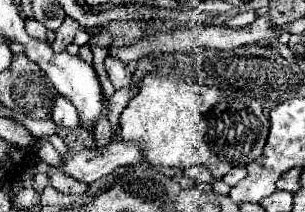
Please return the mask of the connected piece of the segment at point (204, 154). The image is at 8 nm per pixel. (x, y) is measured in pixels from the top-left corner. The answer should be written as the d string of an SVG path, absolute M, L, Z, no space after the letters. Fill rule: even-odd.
M146 75L140 83L138 95L122 111L120 127L122 127L122 139L138 143L150 165L180 167L180 169L194 167L194 165L206 165L210 173L216 179L220 179L232 167L246 167L248 163L252 163L254 159L262 155L262 147L268 137L270 121L264 115L262 103L246 93L224 91L218 87L196 85L196 83L188 85L186 81L172 81L168 77Z

